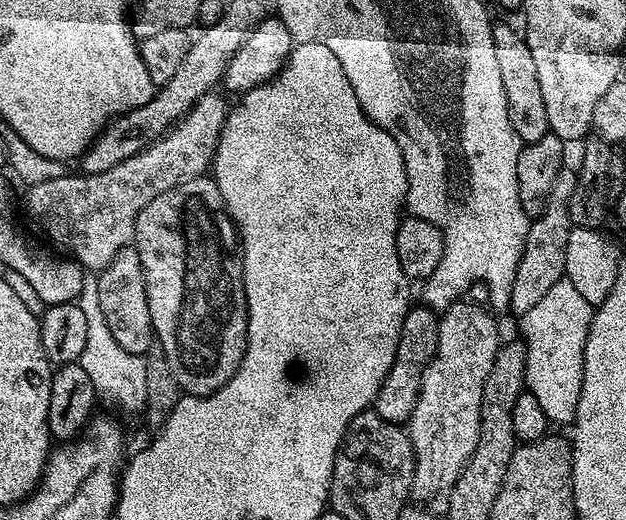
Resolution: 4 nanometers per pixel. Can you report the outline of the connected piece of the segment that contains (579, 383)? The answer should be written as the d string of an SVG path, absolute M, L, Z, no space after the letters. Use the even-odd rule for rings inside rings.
M562 278L547 290L547 294L536 304L527 310L527 314L520 317L520 339L527 345L525 349L525 386L528 392L535 394L539 406L543 406L543 414L547 414L550 425L572 425L577 417L579 398L577 392L583 390L583 352L587 346L587 336L591 330L594 305L586 304L583 294L571 286L571 282Z

